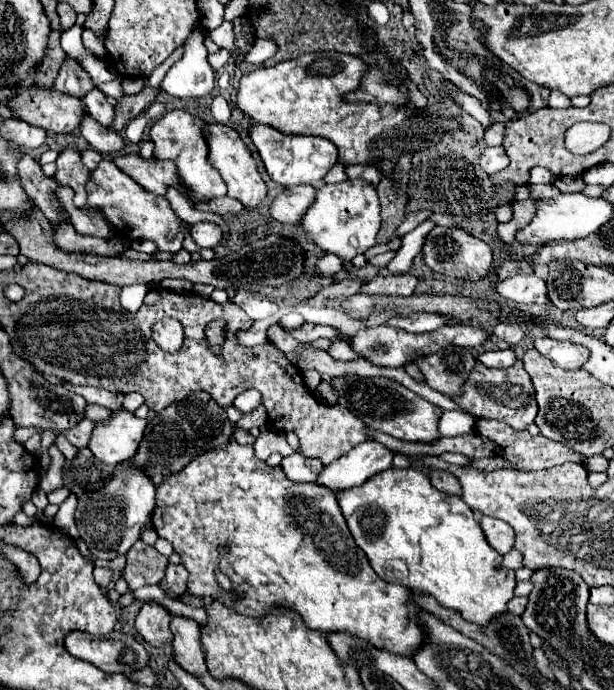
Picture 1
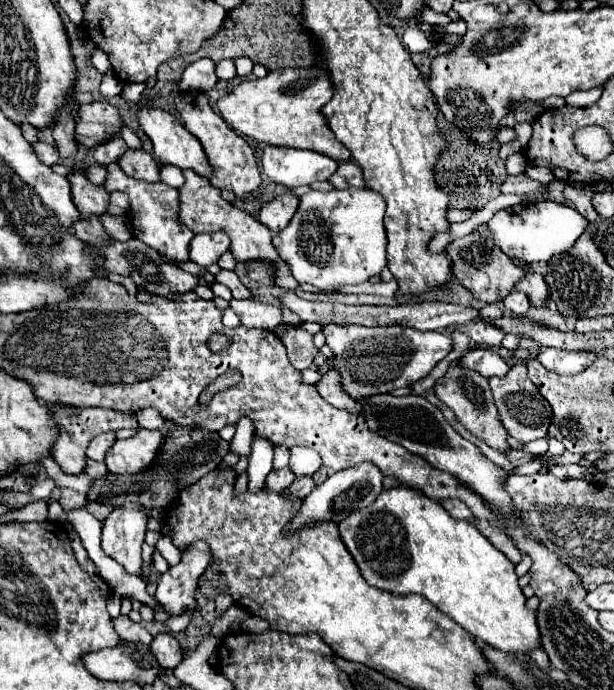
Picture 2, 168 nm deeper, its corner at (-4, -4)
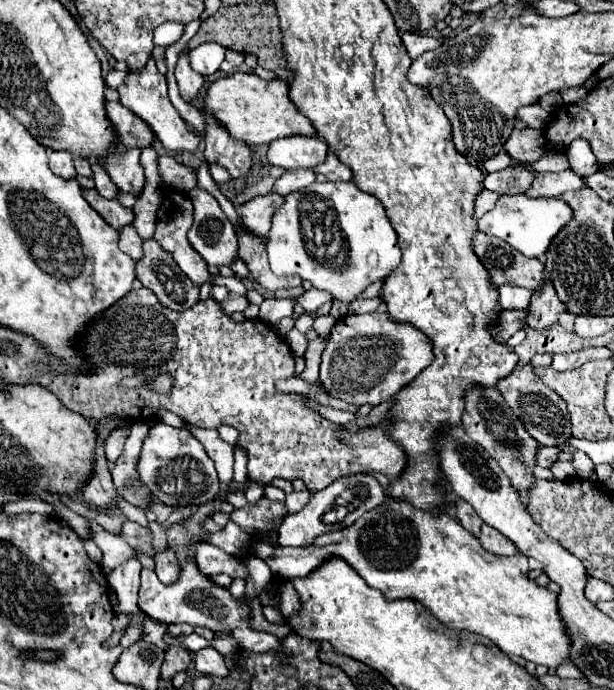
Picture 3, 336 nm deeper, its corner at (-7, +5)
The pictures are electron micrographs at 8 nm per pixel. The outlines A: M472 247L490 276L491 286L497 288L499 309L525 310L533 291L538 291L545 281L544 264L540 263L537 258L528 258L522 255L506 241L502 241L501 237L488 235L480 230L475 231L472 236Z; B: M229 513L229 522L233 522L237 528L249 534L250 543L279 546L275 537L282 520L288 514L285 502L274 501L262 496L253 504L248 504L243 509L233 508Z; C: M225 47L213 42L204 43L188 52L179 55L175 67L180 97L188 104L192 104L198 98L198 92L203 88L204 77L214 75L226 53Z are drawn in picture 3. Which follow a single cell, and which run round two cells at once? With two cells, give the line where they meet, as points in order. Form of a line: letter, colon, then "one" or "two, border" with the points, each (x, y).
A: two, border (496, 287), (502, 284), (514, 284), (524, 286), (532, 292)
B: one
C: two, border (187, 52), (188, 64), (203, 78)

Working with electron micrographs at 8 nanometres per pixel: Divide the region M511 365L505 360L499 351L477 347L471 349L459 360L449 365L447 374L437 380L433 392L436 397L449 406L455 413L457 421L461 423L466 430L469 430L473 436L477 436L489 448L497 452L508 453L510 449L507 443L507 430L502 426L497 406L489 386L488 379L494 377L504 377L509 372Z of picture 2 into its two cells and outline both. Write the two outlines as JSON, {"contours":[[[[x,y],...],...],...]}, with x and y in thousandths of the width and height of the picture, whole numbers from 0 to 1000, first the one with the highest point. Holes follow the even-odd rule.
{"contours":[[[[788,503],[767,506],[748,522],[744,520],[743,528],[783,542],[790,549],[821,546],[832,532],[813,509]]],[[[743,523],[731,529],[726,541],[708,557],[705,568],[710,571],[710,575],[738,594],[744,610],[748,609],[748,613],[759,623],[764,623],[770,632],[777,632],[780,638],[785,638],[796,649],[803,649],[809,655],[827,657],[831,651],[826,642],[827,628],[822,619],[818,617],[795,549],[787,548],[783,542],[774,538],[748,530],[748,528],[743,528]]]]}

